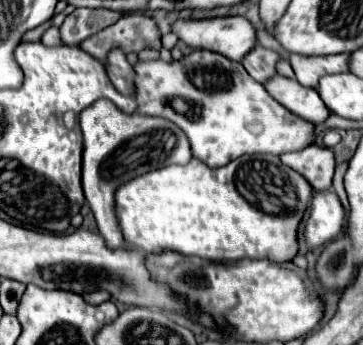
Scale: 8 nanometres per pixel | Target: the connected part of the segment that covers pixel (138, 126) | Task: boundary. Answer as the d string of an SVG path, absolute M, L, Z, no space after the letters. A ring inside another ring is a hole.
M107 99L95 101L79 113L83 131L83 193L97 219L97 227L109 247L121 247L123 235L113 219L113 191L121 183L143 175L151 169L161 169L173 163L185 165L191 159L191 149L185 133L161 117L147 117L141 113L121 113Z

